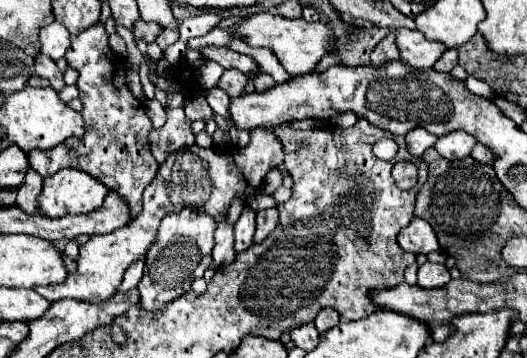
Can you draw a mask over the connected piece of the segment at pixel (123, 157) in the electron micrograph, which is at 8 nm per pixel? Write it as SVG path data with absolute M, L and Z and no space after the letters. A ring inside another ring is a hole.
M95 23L91 29L85 29L83 33L79 35L71 35L71 47L67 49L67 63L71 67L75 67L79 71L79 89L81 89L81 95L79 99L83 101L83 119L85 119L85 135L83 137L71 137L51 149L35 149L29 153L29 163L31 163L31 169L37 171L43 179L55 175L57 171L65 169L65 167L71 167L71 169L79 169L79 171L85 171L89 175L93 175L95 179L99 179L101 183L105 183L109 189L121 193L123 197L127 197L129 205L131 205L131 217L135 217L141 209L141 195L145 191L145 187L151 183L151 177L155 177L155 169L159 169L155 157L151 155L151 149L147 145L147 133L153 129L151 127L151 121L145 113L145 105L133 97L133 93L129 91L127 87L127 81L125 81L125 71L123 75L115 75L117 73L117 67L113 63L113 59L109 59L113 53L109 49L109 33L105 31L103 23Z

